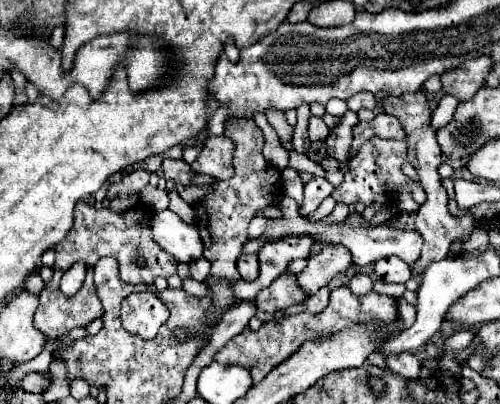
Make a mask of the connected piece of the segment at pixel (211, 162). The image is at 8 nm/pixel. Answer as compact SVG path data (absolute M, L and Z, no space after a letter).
M226 136L210 138L202 154L192 164L196 174L208 174L216 180L226 180L232 176L232 142Z

